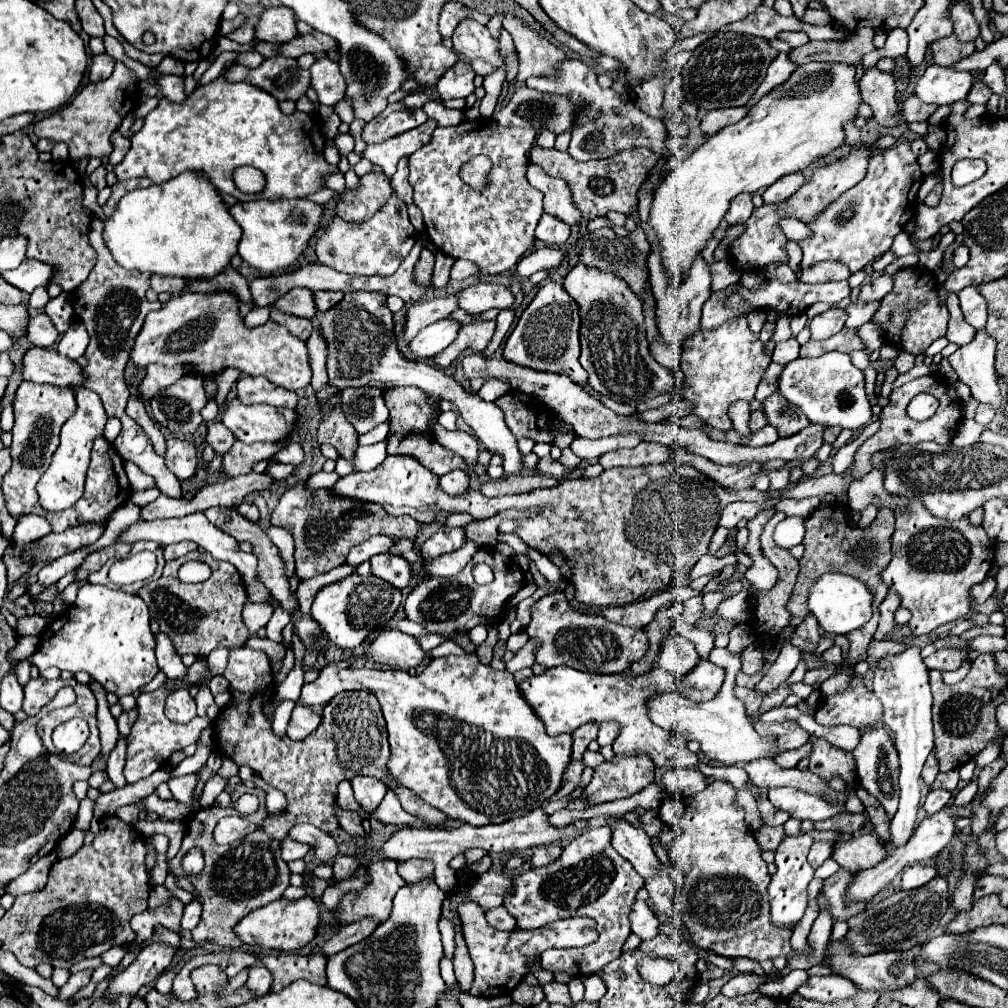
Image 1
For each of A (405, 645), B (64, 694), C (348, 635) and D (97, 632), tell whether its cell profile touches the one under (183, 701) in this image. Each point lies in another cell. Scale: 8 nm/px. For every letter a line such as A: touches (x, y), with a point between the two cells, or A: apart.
A: apart
B: apart
C: apart
D: apart

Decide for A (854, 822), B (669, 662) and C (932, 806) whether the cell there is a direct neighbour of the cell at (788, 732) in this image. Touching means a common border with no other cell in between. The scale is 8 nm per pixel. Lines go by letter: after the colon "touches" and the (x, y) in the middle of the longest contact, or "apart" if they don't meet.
A: apart
B: apart
C: apart

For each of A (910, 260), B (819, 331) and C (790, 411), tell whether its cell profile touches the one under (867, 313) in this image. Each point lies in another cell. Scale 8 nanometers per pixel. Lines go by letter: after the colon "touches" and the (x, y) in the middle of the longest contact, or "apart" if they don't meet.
A: apart
B: touches (846, 318)
C: apart

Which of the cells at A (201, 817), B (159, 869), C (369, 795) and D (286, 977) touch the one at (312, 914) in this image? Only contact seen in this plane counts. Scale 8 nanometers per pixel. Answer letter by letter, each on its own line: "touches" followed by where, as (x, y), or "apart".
A: touches (246, 915)
B: apart
C: apart
D: touches (286, 952)

